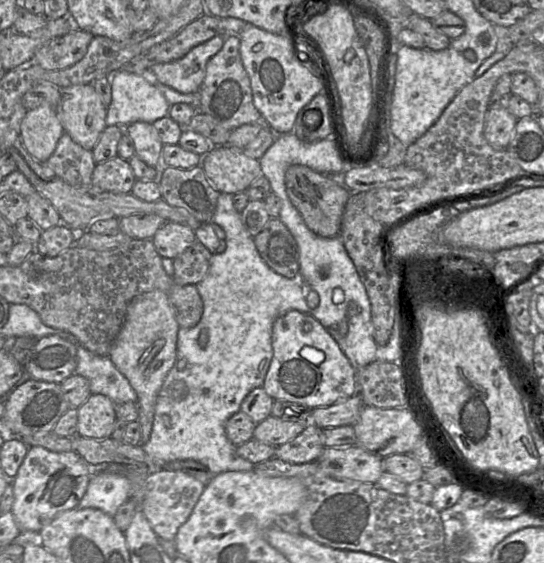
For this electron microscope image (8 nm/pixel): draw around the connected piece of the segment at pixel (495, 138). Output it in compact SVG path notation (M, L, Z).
M506 106L488 109L484 128L488 143L496 150L507 150L515 135L517 121Z

